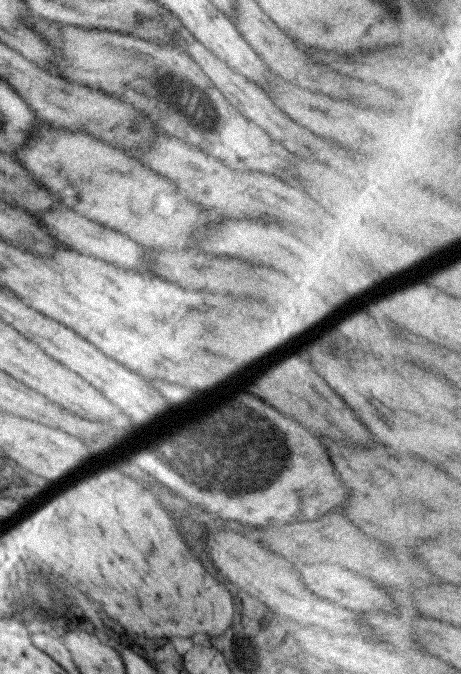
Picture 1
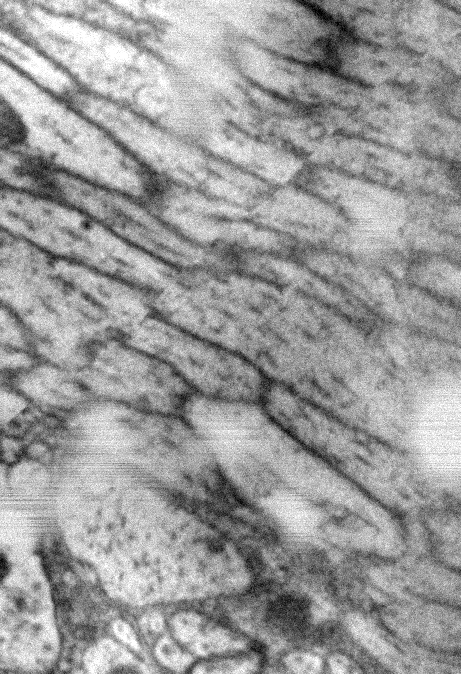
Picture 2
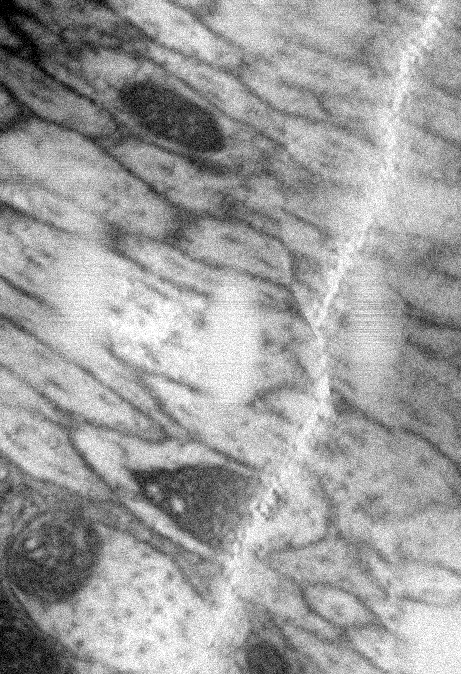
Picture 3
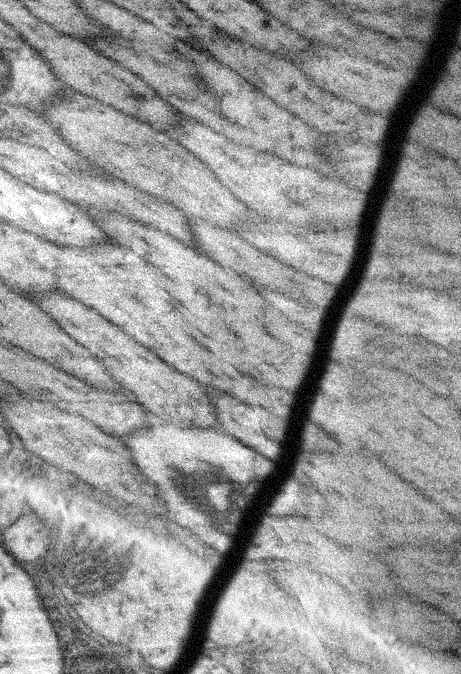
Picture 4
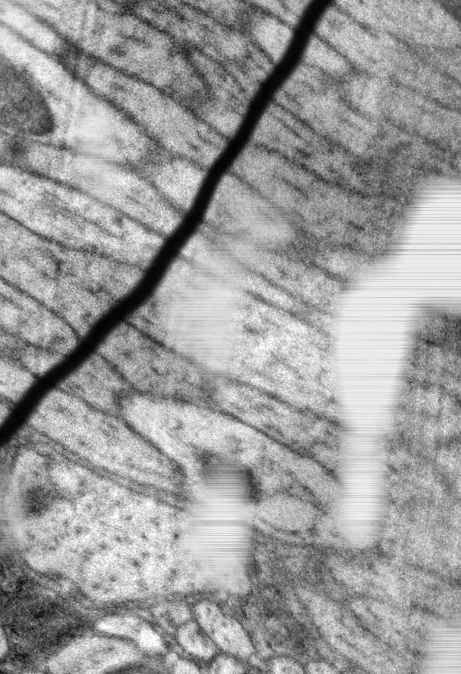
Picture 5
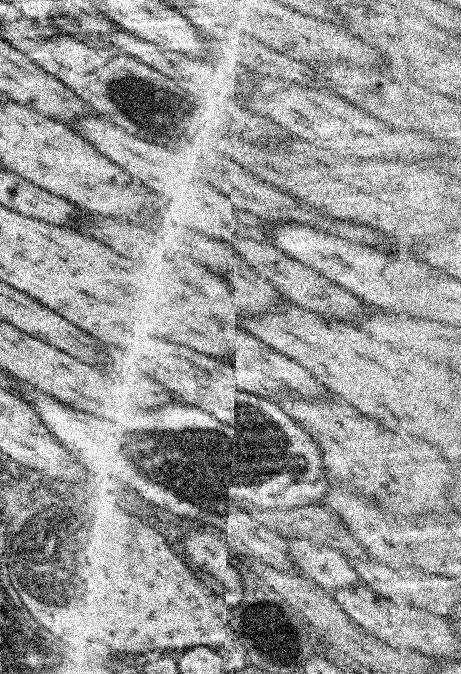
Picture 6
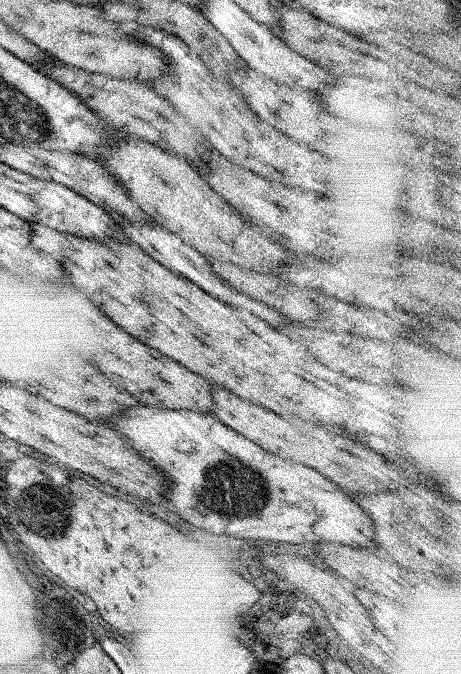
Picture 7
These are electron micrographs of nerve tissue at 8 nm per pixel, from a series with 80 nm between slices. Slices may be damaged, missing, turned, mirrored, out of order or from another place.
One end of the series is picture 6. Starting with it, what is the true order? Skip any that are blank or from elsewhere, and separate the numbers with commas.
6, 3, 1, 4, 7, 5, 2

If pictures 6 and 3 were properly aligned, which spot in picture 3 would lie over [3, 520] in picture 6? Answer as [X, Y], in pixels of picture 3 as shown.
[6, 526]

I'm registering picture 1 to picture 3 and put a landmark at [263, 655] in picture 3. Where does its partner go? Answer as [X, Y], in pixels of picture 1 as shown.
[241, 641]

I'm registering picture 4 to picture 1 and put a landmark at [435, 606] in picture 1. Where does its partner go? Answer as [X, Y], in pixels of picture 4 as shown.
[385, 618]

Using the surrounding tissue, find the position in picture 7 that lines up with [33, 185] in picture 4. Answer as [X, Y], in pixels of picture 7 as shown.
[32, 176]

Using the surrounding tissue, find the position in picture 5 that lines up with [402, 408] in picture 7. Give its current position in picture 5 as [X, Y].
[402, 402]

